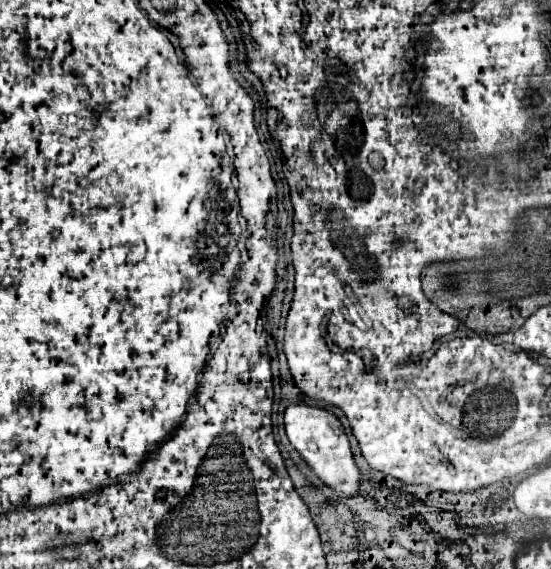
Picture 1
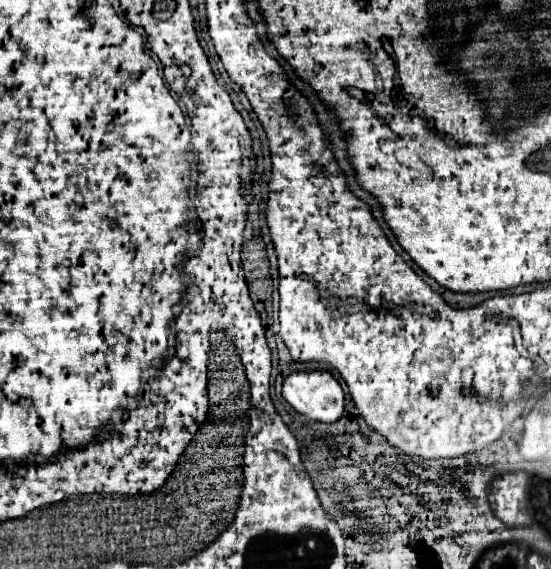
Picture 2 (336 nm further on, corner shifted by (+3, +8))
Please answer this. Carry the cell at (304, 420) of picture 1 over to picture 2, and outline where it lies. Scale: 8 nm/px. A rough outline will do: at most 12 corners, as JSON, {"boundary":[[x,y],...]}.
{"boundary":[[323,370],[293,372],[283,398],[305,418],[333,424],[343,390]]}

